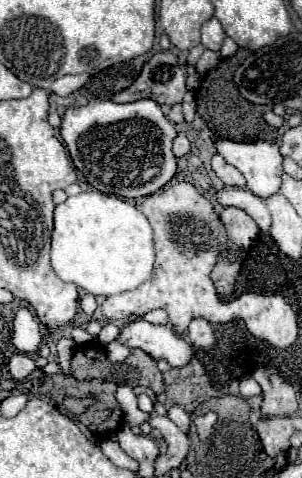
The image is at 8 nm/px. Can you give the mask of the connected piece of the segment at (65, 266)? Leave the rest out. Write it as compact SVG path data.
M82 191L56 205L50 255L56 275L86 293L108 297L132 291L152 275L152 227L144 213L126 199L100 191Z

